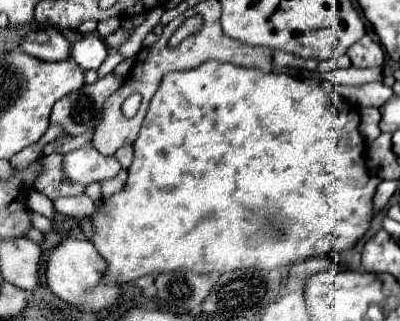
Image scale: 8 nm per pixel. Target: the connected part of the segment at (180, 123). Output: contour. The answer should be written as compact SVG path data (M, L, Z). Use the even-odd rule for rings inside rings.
M209 61L209 63L203 63L195 69L189 69L189 71L175 71L175 73L169 73L161 87L157 89L157 93L153 95L151 99L151 107L147 111L147 117L143 121L143 127L139 131L139 137L137 141L133 143L133 149L135 149L135 159L129 167L129 177L127 177L127 183L125 187L115 193L111 199L103 199L103 203L97 207L97 211L93 213L93 221L95 221L95 235L93 235L93 245L99 249L101 257L107 261L109 265L109 271L103 279L103 283L129 283L129 281L135 281L143 275L157 275L161 271L193 271L193 273L209 273L209 271L219 271L219 273L225 273L225 271L235 271L235 269L249 269L249 267L257 267L257 269L273 269L273 267L287 267L299 259L307 259L307 257L317 257L317 255L327 255L331 253L333 249L335 251L345 251L345 249L351 249L359 237L363 237L371 225L371 219L375 215L375 209L373 209L373 193L375 193L375 187L379 185L381 179L373 179L369 175L369 171L365 171L365 159L363 159L363 151L365 151L365 139L361 137L359 133L359 115L355 108L350 107L345 100L332 93L331 99L329 99L329 93L315 81L315 79L295 79L287 73L263 73L261 69L247 69L247 67L237 67L237 65L231 65L231 63L221 63L221 61Z

